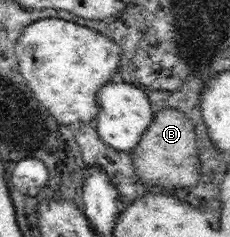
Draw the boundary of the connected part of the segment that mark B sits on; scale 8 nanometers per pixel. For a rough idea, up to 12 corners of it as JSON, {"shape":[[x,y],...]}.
{"shape":[[180,109],[154,113],[133,148],[143,184],[194,186],[201,155]]}

